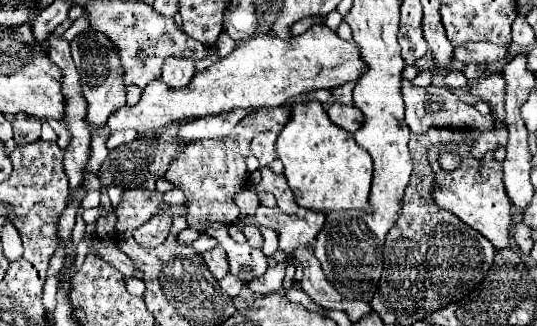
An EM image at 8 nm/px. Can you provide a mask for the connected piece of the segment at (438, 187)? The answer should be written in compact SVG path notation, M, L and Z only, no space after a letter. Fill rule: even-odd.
M487 153L483 159L483 171L479 173L479 165L461 167L455 173L433 173L433 189L431 197L437 203L437 207L451 211L457 215L463 223L479 231L483 237L487 237L495 249L505 249L509 243L509 227L513 213L509 207L509 199L505 195L503 179L501 179L501 165L495 161L493 153Z

